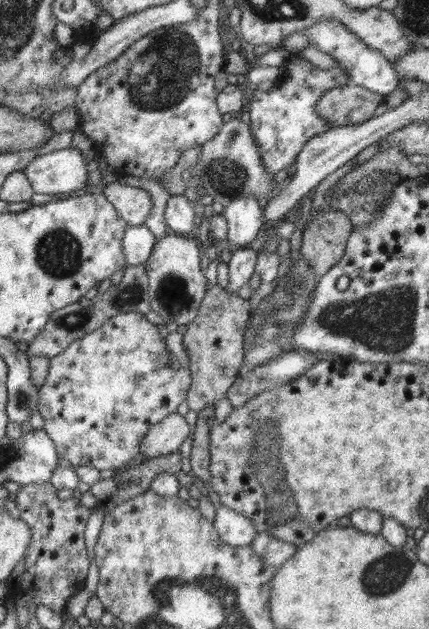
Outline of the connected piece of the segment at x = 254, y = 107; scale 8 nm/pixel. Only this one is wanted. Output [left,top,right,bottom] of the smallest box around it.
[249,59,351,175]

